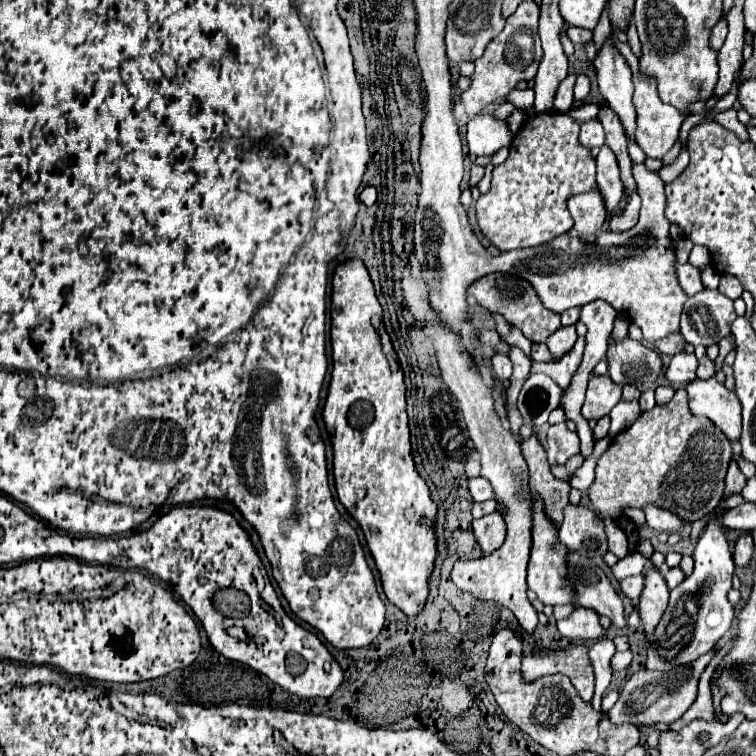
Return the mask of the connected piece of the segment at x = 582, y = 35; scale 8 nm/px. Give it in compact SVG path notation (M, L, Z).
M567 27L567 37L573 41L573 43L585 43L593 37L591 31L585 31L585 29L577 29L577 27Z

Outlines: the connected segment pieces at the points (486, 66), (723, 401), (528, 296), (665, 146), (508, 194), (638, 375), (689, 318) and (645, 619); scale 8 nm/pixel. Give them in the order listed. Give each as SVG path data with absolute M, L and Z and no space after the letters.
M523 1L513 15L507 17L505 29L487 45L485 53L475 61L475 73L471 75L471 87L461 93L461 103L465 105L467 117L477 117L487 105L505 99L519 81L529 81L535 77L541 63L541 41L537 35L539 5L535 1Z
M711 377L691 381L687 393L693 415L709 417L731 443L741 439L741 403L733 391Z
M511 273L485 275L481 281L473 283L473 287L469 289L469 295L473 295L477 303L489 309L491 313L501 313L509 323L519 327L531 343L545 343L547 337L561 327L561 315L547 309L539 299L537 291L533 289L533 285L517 275L511 275Z
M615 39L615 47L625 55L627 63L629 63L629 67L631 67L631 71L633 71L633 85L635 85L633 105L635 105L635 111L637 111L637 131L635 131L635 139L637 139L639 147L645 151L647 157L651 157L651 159L663 159L663 157L671 151L671 147L675 145L685 115L683 115L677 107L667 105L667 103L663 103L663 101L659 99L655 79L639 73L637 57L633 55L633 51L631 51L631 47L629 47L627 43L619 43L619 41Z
M557 111L535 113L525 121L521 131L513 137L507 161L493 167L491 189L477 199L475 209L477 209L477 219L483 235L499 251L539 247L573 229L573 217L565 207L567 197L597 189L595 157L591 155L591 149L579 143L579 127L581 123L567 113L557 113Z
M609 339L607 363L609 377L619 385L657 385L659 379L663 379L665 375L661 355L655 349L645 347L643 343L633 339Z
M703 289L697 295L689 297L685 303L685 311L681 315L681 333L683 337L693 345L709 347L713 343L719 343L723 337L731 333L731 323L737 317L733 309L733 301L725 295L721 295L717 289Z
M647 569L645 591L639 601L639 617L649 639L653 637L653 631L661 621L661 615L665 613L667 603L669 603L669 589L663 579L663 573L657 569Z

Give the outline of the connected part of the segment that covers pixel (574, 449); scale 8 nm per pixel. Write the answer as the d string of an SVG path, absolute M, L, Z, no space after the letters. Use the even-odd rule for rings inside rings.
M557 423L549 427L547 433L547 457L551 465L561 465L573 455L581 453L581 443L575 431L569 431L565 423Z

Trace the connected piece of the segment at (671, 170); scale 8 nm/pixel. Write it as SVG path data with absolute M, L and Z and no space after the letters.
M681 151L681 153L679 153L679 157L677 157L671 165L661 167L659 177L661 177L661 179L663 179L663 183L667 185L667 183L675 181L675 179L677 179L677 175L681 175L681 171L685 171L685 167L687 167L687 165L689 165L688 151Z

